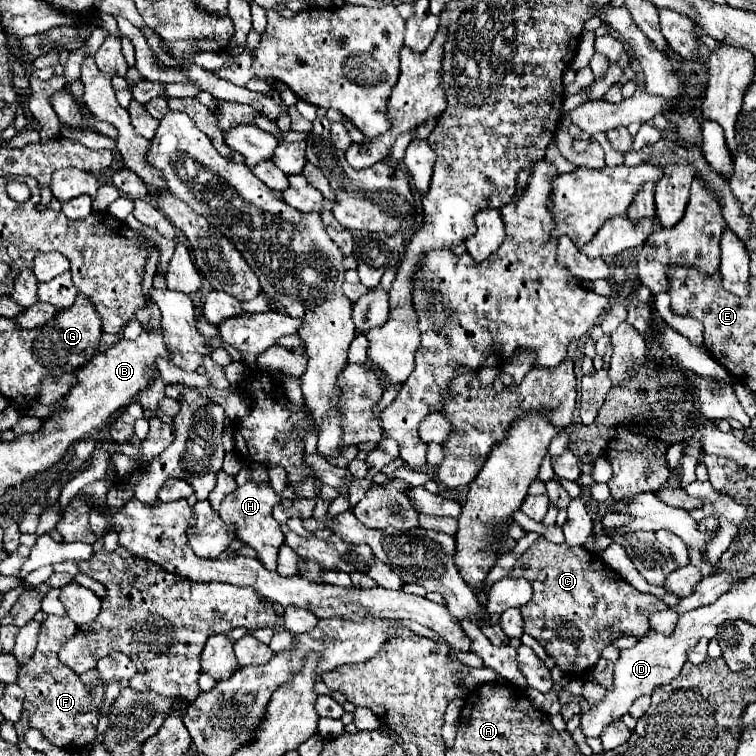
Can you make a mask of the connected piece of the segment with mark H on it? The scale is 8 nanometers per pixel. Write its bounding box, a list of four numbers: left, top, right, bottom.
[219,480,285,570]

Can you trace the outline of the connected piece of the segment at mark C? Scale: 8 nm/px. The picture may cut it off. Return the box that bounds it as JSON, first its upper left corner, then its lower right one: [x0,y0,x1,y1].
[509,536,667,676]

